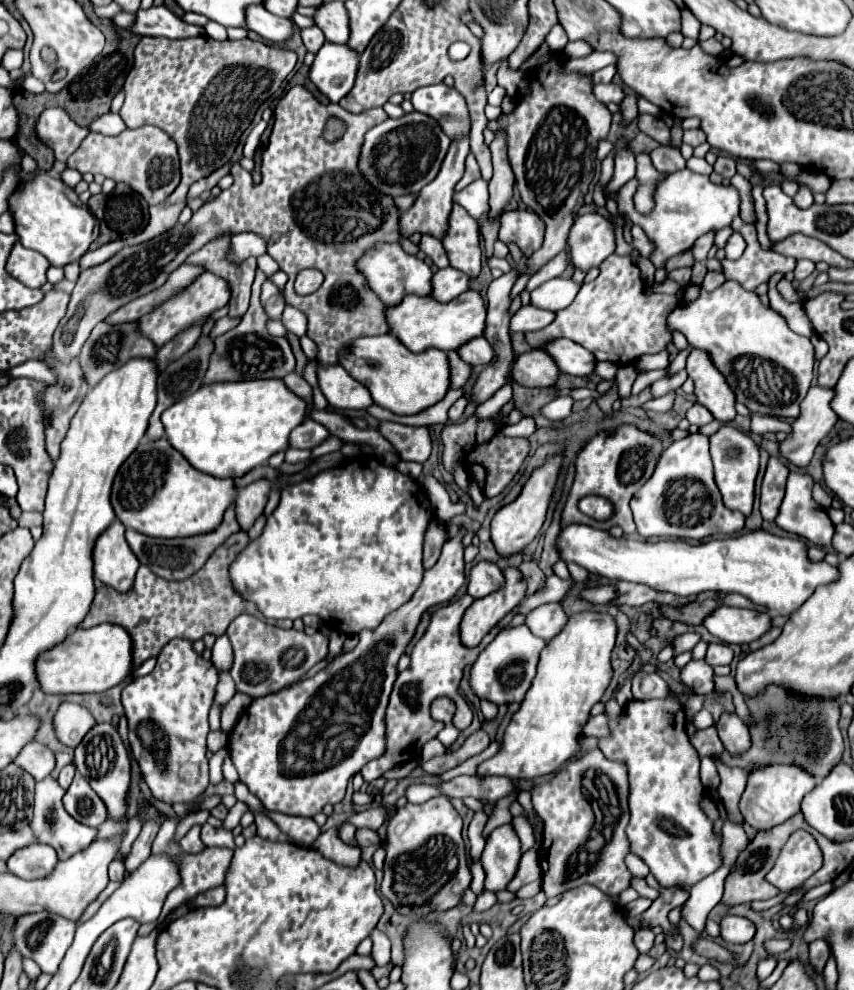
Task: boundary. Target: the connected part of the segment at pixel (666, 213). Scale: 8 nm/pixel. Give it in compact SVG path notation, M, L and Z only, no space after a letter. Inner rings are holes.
M688 168L670 174L658 186L656 208L648 216L642 216L634 210L632 196L636 192L636 186L638 186L636 180L624 184L616 194L616 204L618 204L618 212L622 216L628 214L630 222L638 224L648 234L648 238L654 240L656 252L650 256L654 266L664 266L666 258L690 250L700 236L704 236L708 232L718 232L726 226L730 226L732 220L740 214L740 194L734 186L714 184L708 176L696 174Z

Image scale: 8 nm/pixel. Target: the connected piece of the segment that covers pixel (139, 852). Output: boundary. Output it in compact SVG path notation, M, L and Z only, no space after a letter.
M148 822L148 824L142 828L140 836L138 836L136 842L132 844L130 854L126 856L126 872L134 872L142 862L148 860L150 848L152 848L152 842L154 842L154 836L156 836L158 828L160 828L160 826L154 824L154 822Z

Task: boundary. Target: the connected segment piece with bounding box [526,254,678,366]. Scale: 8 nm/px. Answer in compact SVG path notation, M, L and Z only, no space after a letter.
M608 256L600 264L600 276L584 284L576 300L556 312L552 324L538 332L526 332L530 348L544 348L548 340L568 338L590 350L598 360L614 364L634 364L644 354L658 354L672 342L668 316L676 308L678 298L672 294L646 294L640 270L630 256Z

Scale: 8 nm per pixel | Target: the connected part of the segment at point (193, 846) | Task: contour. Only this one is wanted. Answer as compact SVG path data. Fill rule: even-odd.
M194 824L188 834L180 840L180 846L186 848L186 852L202 852L204 850L204 842L200 840L200 824Z

